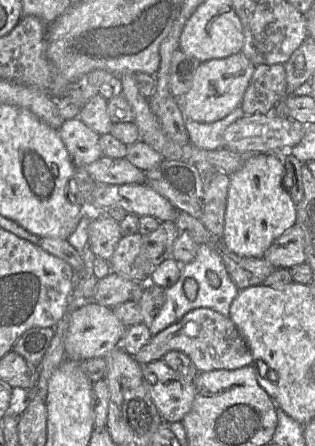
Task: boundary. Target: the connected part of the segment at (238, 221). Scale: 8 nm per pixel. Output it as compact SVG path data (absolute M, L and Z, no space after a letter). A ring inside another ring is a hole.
M255 153L230 176L222 246L241 257L261 258L272 243L296 224L296 204L282 186L281 153Z

